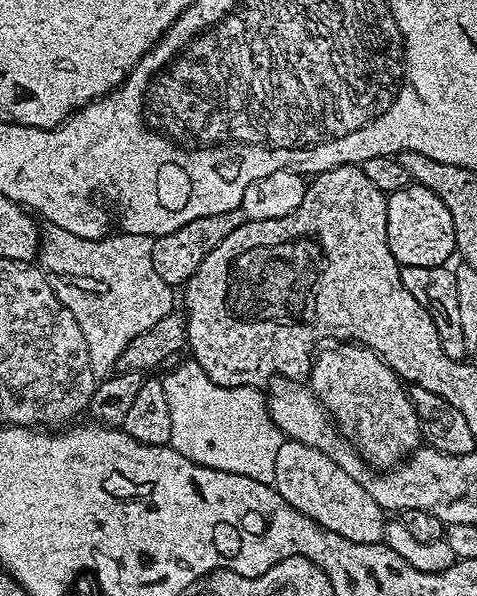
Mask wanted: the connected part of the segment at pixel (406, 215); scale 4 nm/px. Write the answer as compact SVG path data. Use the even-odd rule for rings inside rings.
M410 184L401 191L390 194L387 198L387 234L389 235L389 251L393 251L393 259L399 261L400 266L409 267L433 267L434 265L446 266L451 253L456 252L455 228L453 227L453 215L429 187L421 187Z

